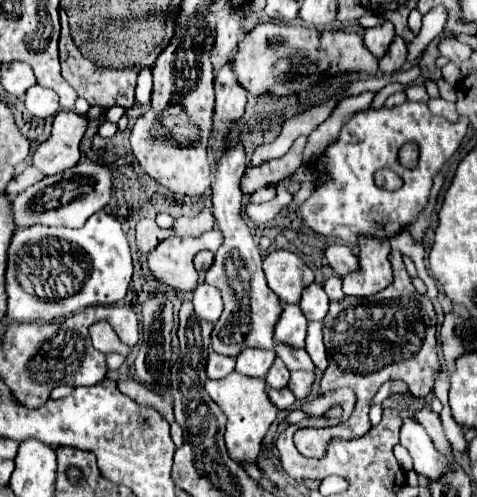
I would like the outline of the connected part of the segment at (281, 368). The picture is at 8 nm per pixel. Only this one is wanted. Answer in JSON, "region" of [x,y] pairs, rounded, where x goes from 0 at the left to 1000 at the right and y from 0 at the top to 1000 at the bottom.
{"region":[[[579,718],[574,730],[570,730],[570,738],[566,738],[566,746],[562,746],[562,755],[558,755],[558,771],[566,779],[583,783],[583,779],[595,779],[604,771],[604,759],[608,759],[608,751],[604,751],[600,734]]]}

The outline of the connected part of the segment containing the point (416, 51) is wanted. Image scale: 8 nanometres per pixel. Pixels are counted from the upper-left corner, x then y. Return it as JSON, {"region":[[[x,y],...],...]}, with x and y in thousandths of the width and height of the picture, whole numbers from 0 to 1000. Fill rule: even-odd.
{"region":[[[914,10],[906,14],[889,34],[885,34],[885,54],[881,54],[881,66],[876,74],[864,82],[864,91],[855,91],[855,119],[876,119],[885,111],[885,103],[893,99],[893,91],[918,74],[927,62],[931,62],[931,50],[935,50],[935,38],[939,38],[939,26],[927,10]]]}

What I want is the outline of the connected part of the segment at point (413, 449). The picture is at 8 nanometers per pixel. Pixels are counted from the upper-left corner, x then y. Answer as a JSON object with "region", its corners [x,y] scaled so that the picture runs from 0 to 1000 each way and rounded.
{"region":[[[847,843],[839,895],[860,907],[868,924],[868,948],[881,960],[893,960],[901,968],[927,968],[935,956],[943,956],[943,944],[952,944],[952,936],[910,899],[893,863],[868,843]]]}

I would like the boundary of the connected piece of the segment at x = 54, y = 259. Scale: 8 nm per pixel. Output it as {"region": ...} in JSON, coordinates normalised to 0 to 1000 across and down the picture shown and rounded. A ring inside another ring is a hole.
{"region":[[[222,425],[197,429],[176,457],[38,461],[17,497],[13,638],[25,646],[113,646],[189,614],[235,614],[264,594],[277,517],[252,449]]]}

